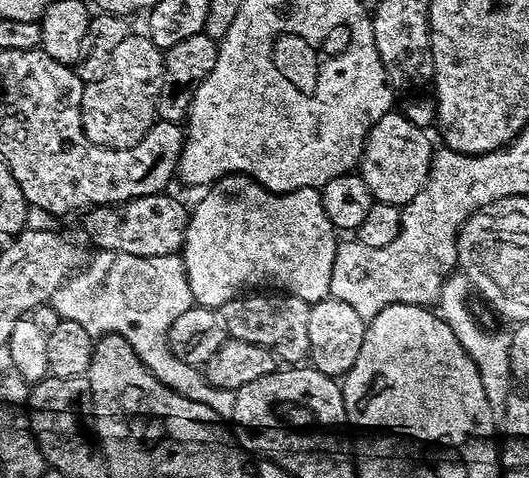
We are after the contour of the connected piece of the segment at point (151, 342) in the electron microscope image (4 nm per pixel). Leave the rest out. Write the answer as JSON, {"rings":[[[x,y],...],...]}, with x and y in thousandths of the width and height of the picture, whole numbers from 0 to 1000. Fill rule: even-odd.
{"rings":[[[193,525],[178,533],[181,538],[166,554],[163,548],[155,559],[144,563],[134,573],[134,582],[98,617],[93,638],[95,644],[104,644],[102,661],[123,672],[149,676],[153,684],[161,684],[161,692],[168,692],[172,705],[181,709],[200,705],[206,697],[217,697],[251,726],[251,734],[267,751],[270,766],[284,772],[285,782],[299,797],[312,801],[312,810],[319,810],[331,822],[340,822],[352,837],[380,843],[389,856],[397,856],[408,874],[433,877],[440,868],[444,816],[412,814],[393,805],[384,795],[382,778],[371,766],[342,759],[342,751],[327,745],[323,730],[316,724],[316,695],[327,684],[327,667],[357,651],[365,636],[344,536],[268,538],[242,529]]]}

